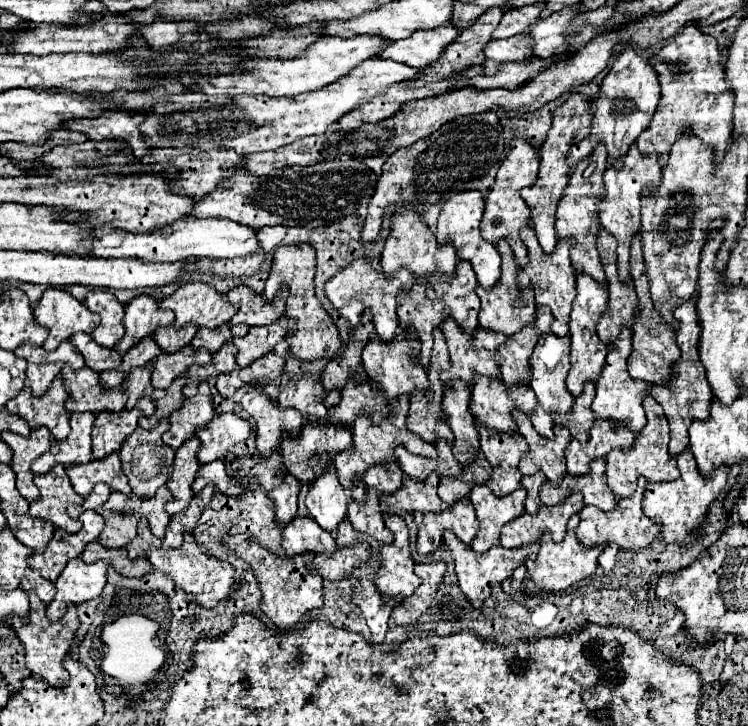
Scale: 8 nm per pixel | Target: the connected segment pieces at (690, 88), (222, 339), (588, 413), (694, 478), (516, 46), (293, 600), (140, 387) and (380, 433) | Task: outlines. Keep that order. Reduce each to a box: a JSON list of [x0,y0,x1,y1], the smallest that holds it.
[[636,26,732,160],[192,326,234,354],[560,382,596,442],[642,448,728,546],[484,34,532,76],[226,534,322,628],[122,366,164,410],[334,396,436,488]]

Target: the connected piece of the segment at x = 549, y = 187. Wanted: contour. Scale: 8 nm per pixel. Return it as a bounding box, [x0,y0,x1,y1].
[522,92,592,252]

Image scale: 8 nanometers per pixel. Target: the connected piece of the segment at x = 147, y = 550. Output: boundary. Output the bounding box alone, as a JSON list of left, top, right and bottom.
[126,518,234,608]

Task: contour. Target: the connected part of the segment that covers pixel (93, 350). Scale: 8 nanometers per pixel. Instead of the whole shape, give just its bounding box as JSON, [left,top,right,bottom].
[70,334,122,372]

